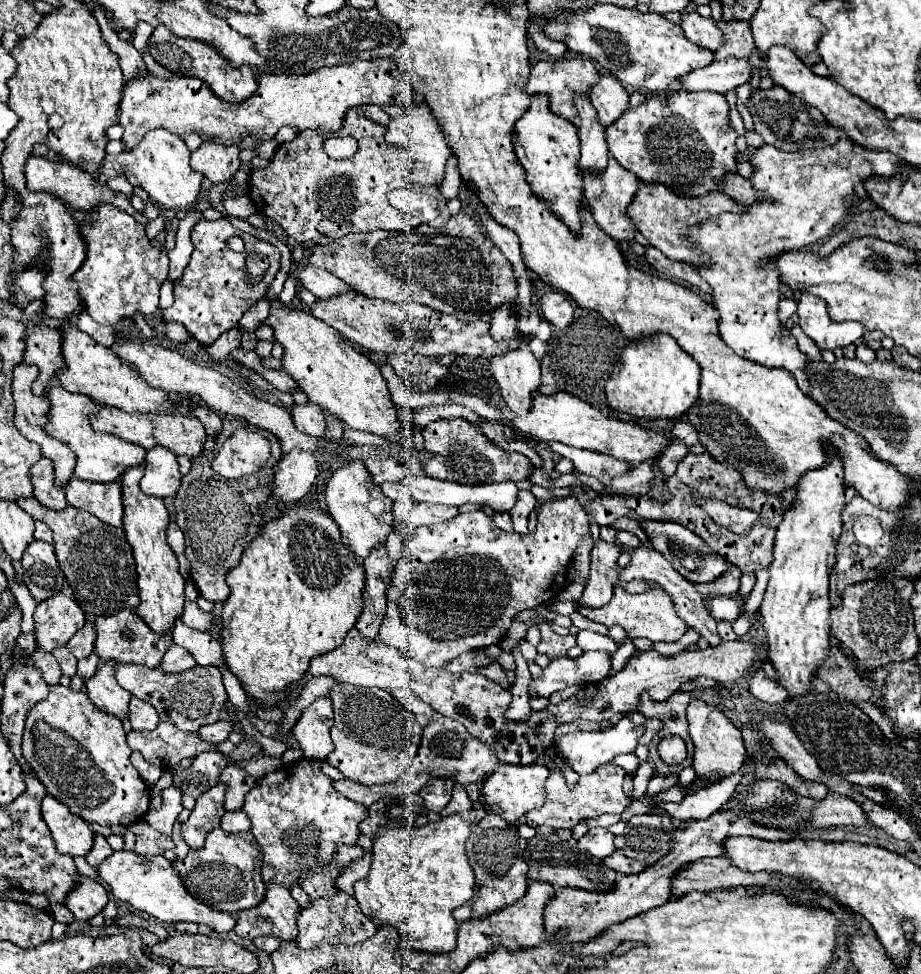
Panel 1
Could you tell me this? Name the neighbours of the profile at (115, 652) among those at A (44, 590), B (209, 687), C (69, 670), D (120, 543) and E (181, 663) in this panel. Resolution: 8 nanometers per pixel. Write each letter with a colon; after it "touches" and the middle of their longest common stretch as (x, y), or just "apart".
A: apart
B: touches (138, 664)
C: apart
D: touches (116, 613)
E: touches (165, 653)

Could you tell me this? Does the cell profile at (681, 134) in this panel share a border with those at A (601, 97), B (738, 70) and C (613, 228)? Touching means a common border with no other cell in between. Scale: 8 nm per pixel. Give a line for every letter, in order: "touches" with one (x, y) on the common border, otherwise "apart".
A: touches (618, 117)
B: touches (704, 90)
C: touches (624, 167)

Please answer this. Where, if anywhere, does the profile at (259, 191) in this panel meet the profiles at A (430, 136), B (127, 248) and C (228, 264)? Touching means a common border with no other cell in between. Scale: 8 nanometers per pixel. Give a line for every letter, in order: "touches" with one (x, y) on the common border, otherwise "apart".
A: touches (385, 138)
B: apart
C: apart

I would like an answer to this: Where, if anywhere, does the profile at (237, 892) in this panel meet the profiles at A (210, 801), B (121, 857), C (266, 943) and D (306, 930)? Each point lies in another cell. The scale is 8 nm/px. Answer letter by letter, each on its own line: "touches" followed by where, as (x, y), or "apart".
A: touches (205, 839)
B: touches (195, 896)
C: apart
D: apart

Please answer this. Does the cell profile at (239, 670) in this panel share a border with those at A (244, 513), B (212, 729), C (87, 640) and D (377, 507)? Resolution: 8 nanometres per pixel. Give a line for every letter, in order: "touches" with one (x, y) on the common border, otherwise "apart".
A: touches (238, 563)
B: apart
C: apart
D: touches (341, 539)

